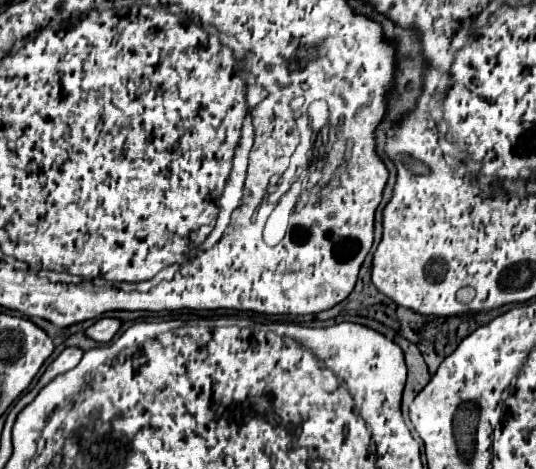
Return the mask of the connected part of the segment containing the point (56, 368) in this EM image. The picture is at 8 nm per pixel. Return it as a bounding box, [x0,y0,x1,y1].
[44,348,82,378]

